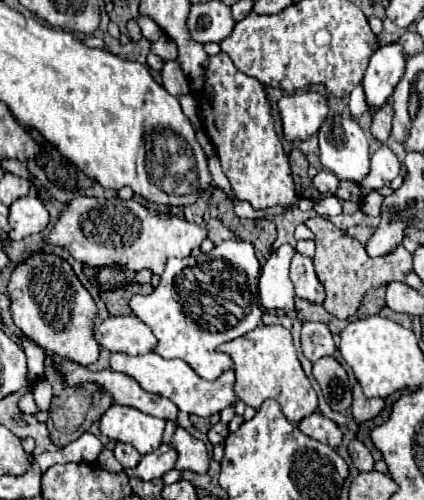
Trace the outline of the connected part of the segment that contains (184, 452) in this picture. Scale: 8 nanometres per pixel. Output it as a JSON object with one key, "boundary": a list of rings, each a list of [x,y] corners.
{"boundary":[[[176,427],[176,433],[172,437],[172,445],[178,451],[178,461],[176,461],[178,471],[180,469],[190,469],[198,475],[208,473],[210,455],[208,455],[206,445],[200,439],[188,435],[182,427]]]}

